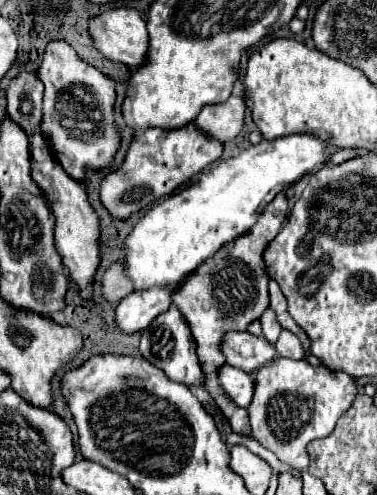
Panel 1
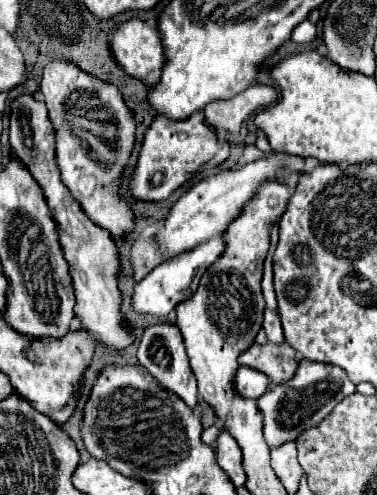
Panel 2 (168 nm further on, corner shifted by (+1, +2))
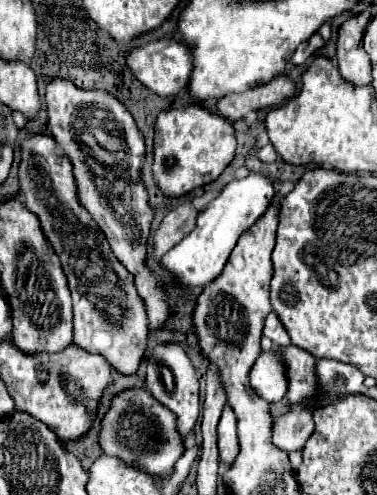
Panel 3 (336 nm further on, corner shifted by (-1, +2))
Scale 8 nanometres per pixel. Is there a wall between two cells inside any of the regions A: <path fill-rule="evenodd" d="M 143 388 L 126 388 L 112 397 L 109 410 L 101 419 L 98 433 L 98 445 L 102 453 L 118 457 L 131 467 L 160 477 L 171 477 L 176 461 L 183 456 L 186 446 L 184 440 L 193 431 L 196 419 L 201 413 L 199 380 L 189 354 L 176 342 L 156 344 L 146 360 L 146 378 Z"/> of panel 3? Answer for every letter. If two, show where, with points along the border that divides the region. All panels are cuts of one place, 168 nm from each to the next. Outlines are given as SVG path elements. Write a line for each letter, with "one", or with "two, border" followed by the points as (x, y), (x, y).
A: two, border (145, 386), (146, 390), (174, 415), (178, 433), (184, 439)

